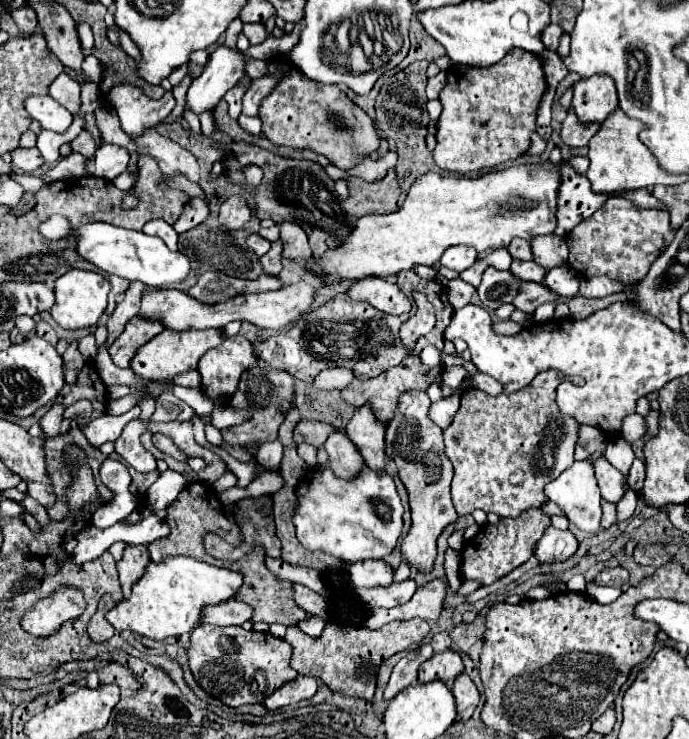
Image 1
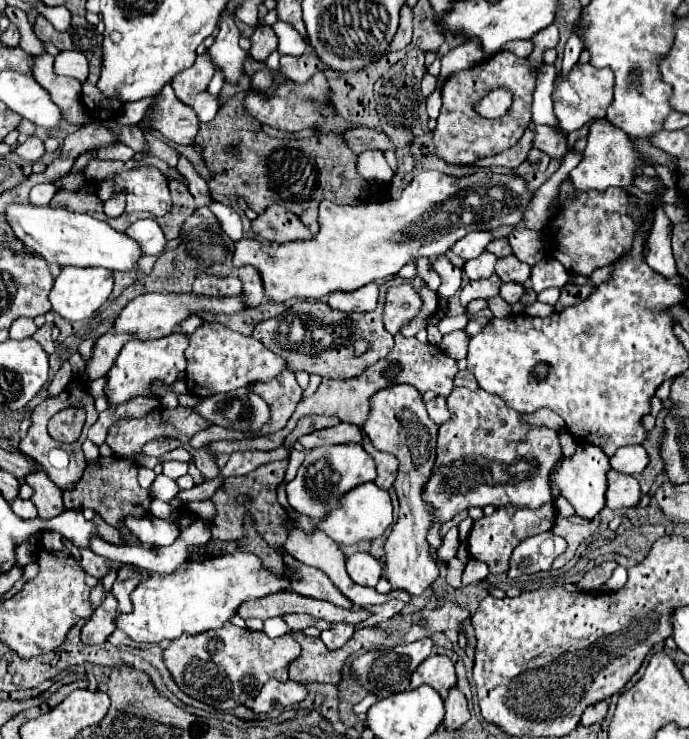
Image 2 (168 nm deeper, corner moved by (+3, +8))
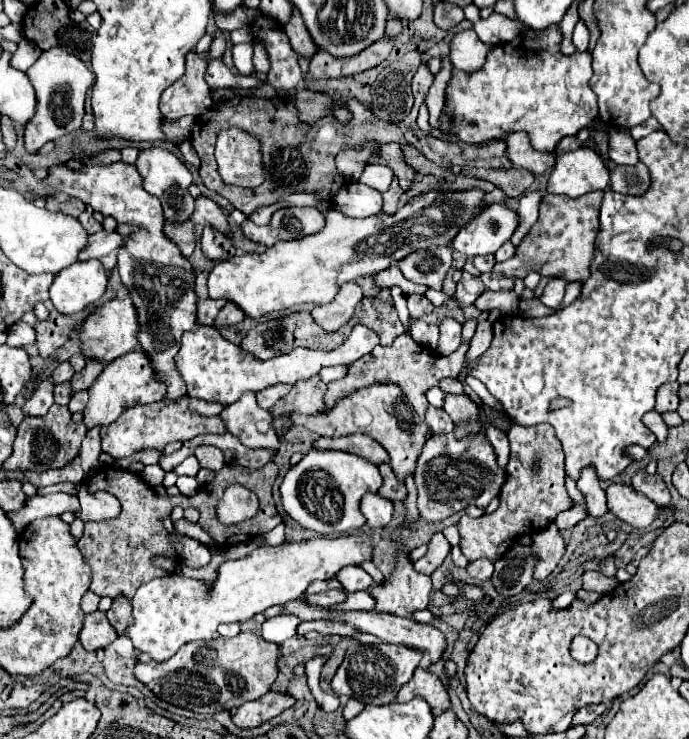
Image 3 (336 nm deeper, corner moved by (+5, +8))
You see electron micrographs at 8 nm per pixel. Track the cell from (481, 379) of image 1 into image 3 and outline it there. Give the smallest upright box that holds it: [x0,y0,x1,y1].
[438,377,464,395]

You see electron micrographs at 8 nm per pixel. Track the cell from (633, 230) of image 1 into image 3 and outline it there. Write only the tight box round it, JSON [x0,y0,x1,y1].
[492,191,602,281]

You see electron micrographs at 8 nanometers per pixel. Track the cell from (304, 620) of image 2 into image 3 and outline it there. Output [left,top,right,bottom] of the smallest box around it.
[298,621,356,637]

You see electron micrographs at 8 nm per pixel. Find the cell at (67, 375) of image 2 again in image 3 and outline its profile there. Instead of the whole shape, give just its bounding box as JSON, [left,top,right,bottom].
[22,379,54,417]

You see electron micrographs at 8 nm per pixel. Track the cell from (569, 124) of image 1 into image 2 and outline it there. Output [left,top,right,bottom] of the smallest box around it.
[534,125,568,157]

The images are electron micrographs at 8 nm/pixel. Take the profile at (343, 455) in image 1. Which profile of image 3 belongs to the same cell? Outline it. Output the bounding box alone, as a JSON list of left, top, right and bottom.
[280,451,382,535]

